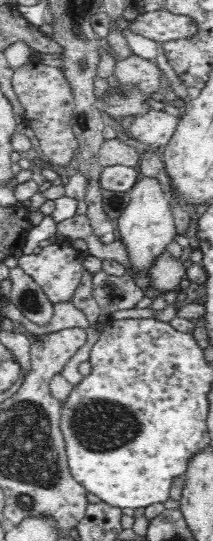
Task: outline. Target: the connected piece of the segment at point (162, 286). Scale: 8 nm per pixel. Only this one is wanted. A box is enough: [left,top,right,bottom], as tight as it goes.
[146,250,186,292]

